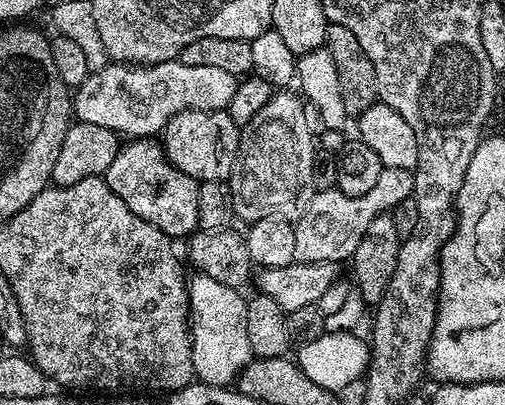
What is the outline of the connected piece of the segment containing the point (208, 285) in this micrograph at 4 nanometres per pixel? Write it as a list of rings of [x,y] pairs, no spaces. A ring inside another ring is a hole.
[[[195,273],[190,278],[187,298],[191,308],[191,354],[195,376],[204,385],[230,386],[253,360],[245,323],[248,298],[243,295],[240,290],[225,287],[225,283],[217,283],[217,279],[209,279],[204,273]]]

